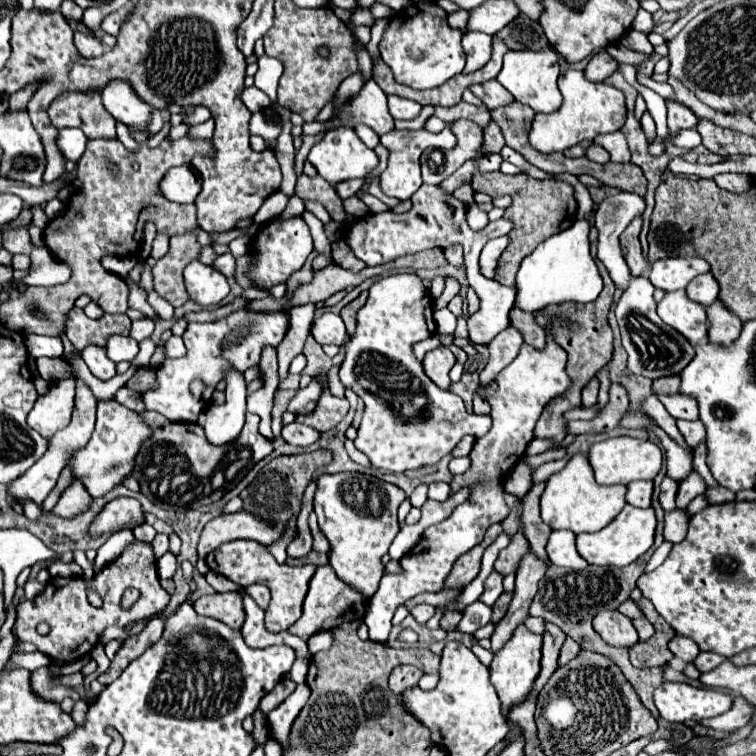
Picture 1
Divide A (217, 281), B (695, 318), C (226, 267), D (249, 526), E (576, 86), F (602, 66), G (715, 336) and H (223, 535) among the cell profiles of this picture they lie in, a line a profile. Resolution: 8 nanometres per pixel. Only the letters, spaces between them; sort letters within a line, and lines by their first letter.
A
B
C
D H
E
F
G

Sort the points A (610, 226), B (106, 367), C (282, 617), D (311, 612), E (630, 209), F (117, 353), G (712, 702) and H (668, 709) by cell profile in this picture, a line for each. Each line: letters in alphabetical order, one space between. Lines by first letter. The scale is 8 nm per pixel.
A E
B
C
D
F
G H

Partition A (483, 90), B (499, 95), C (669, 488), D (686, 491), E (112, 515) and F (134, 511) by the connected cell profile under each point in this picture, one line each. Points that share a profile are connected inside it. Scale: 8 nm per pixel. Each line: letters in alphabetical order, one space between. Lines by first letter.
A B
C
D
E F

